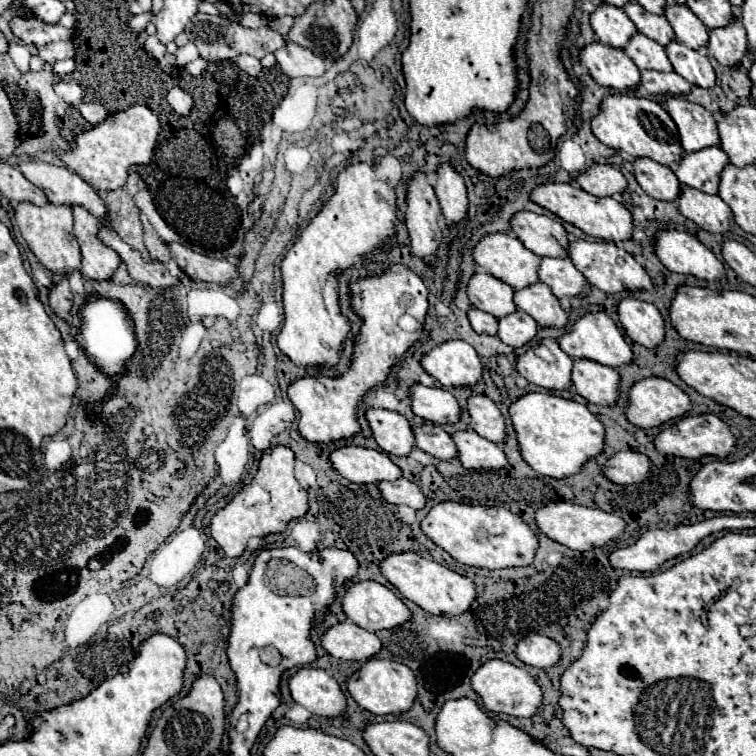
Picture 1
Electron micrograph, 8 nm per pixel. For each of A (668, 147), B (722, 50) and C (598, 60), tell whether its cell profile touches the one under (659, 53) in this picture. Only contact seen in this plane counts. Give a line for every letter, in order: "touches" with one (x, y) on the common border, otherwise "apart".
A: apart
B: apart
C: touches (631, 60)

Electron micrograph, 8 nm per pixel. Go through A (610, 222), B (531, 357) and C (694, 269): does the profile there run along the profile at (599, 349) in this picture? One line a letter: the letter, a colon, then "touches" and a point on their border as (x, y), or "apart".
A: apart
B: touches (563, 350)
C: apart

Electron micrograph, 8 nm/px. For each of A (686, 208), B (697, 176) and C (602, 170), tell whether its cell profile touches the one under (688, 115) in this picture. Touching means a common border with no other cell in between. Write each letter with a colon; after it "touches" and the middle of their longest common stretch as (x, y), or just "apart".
A: apart
B: touches (702, 147)
C: apart

